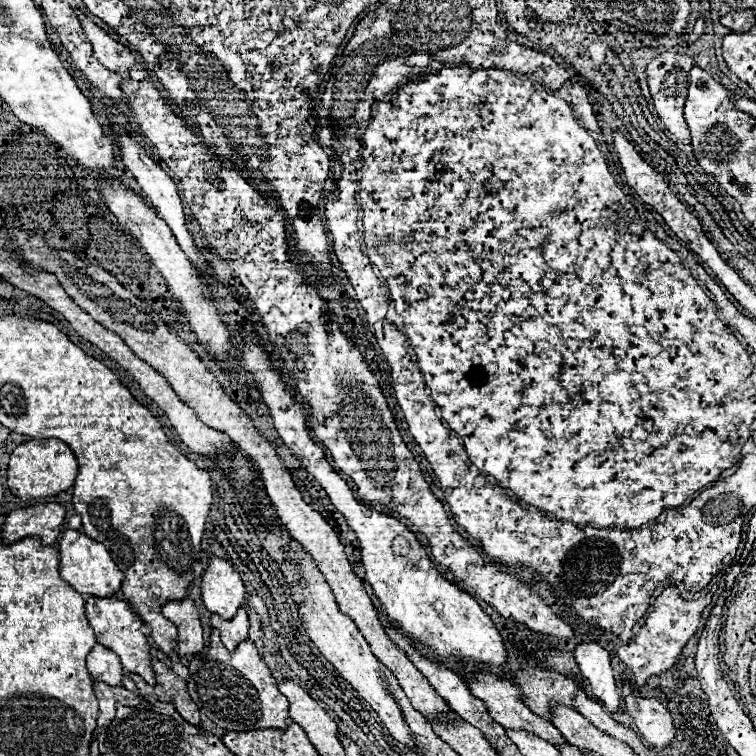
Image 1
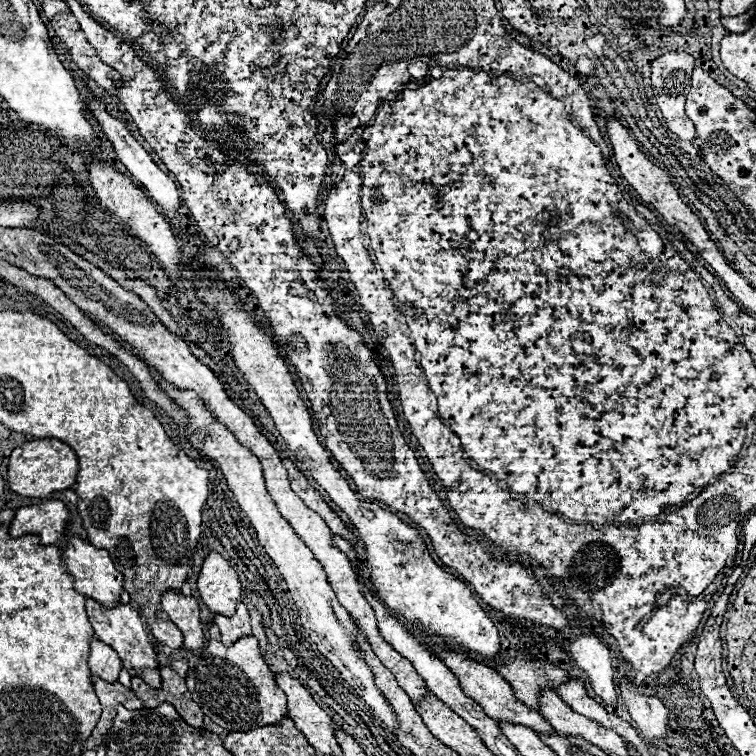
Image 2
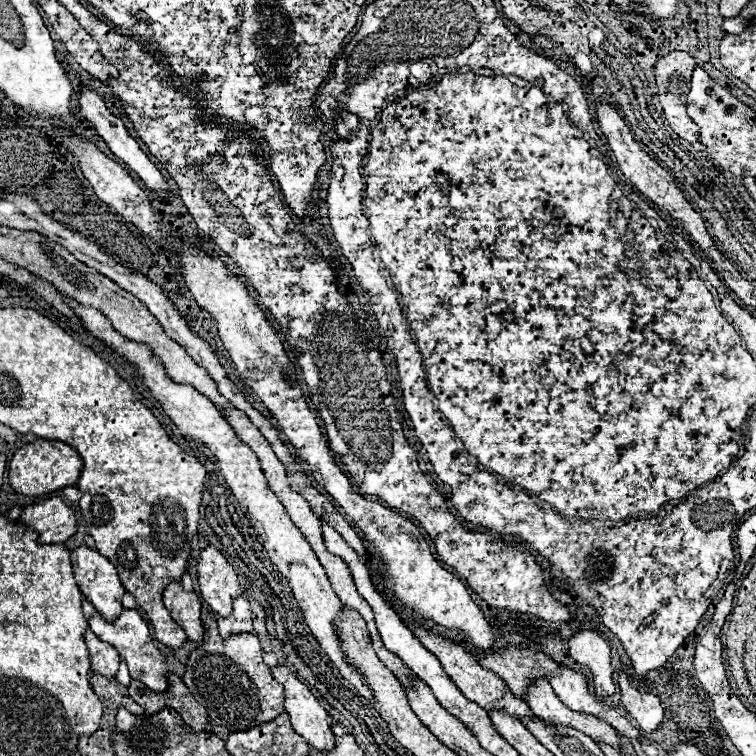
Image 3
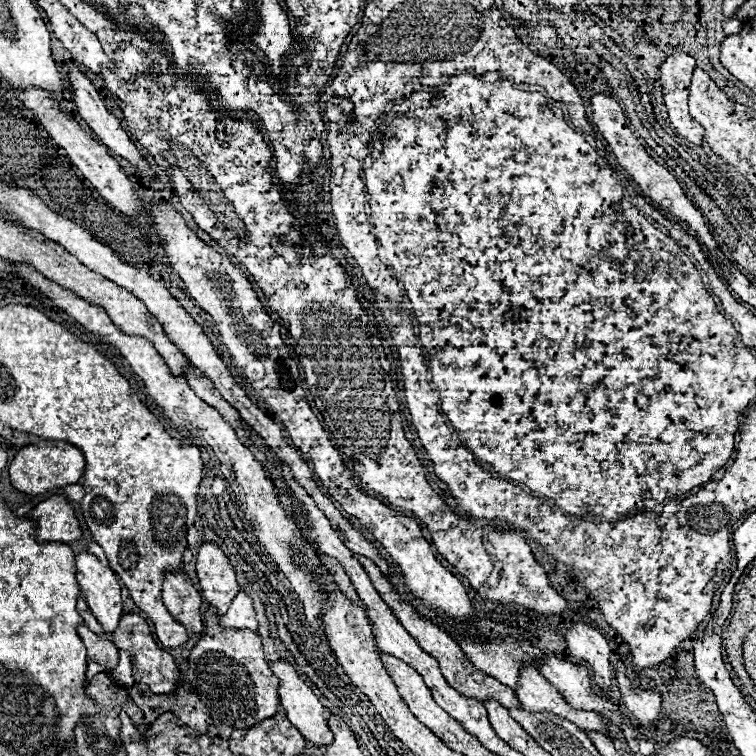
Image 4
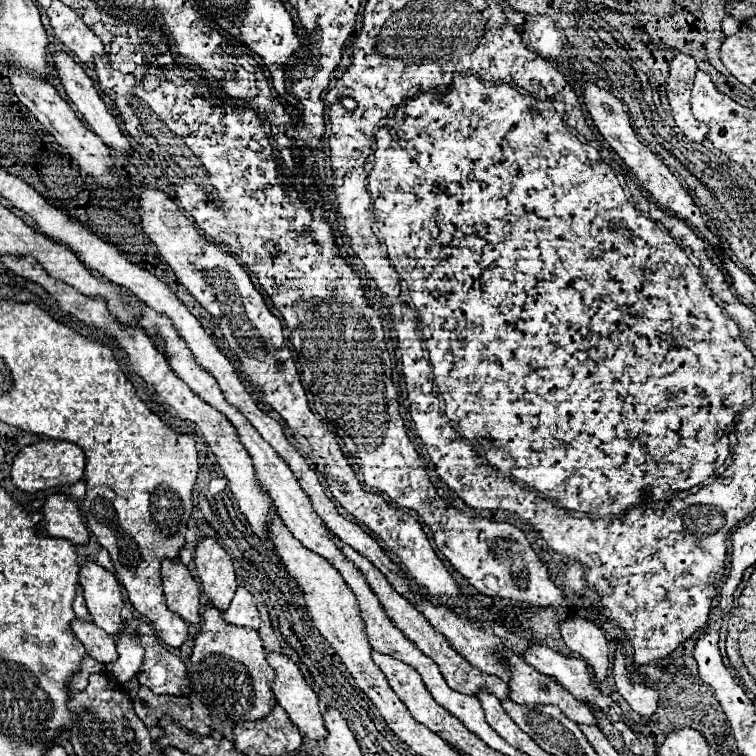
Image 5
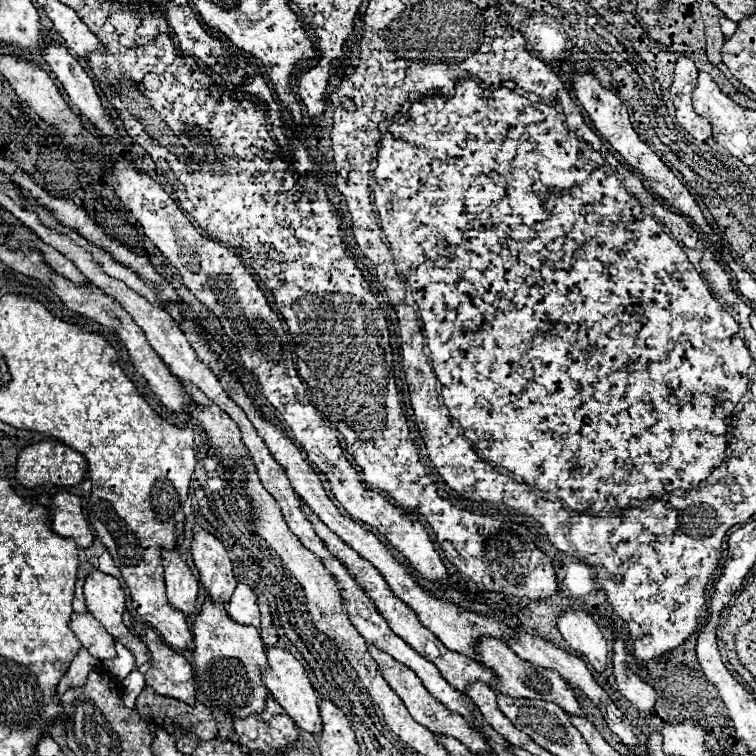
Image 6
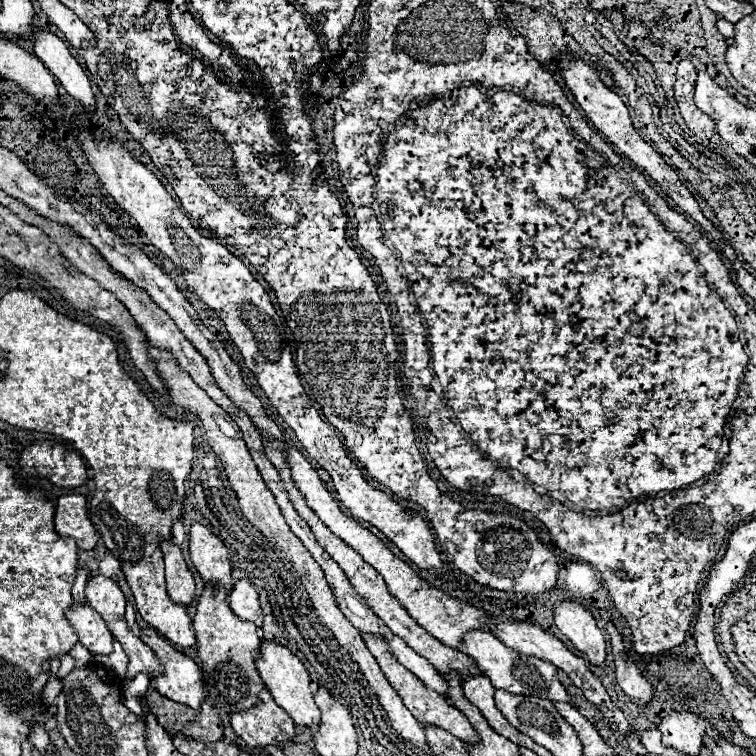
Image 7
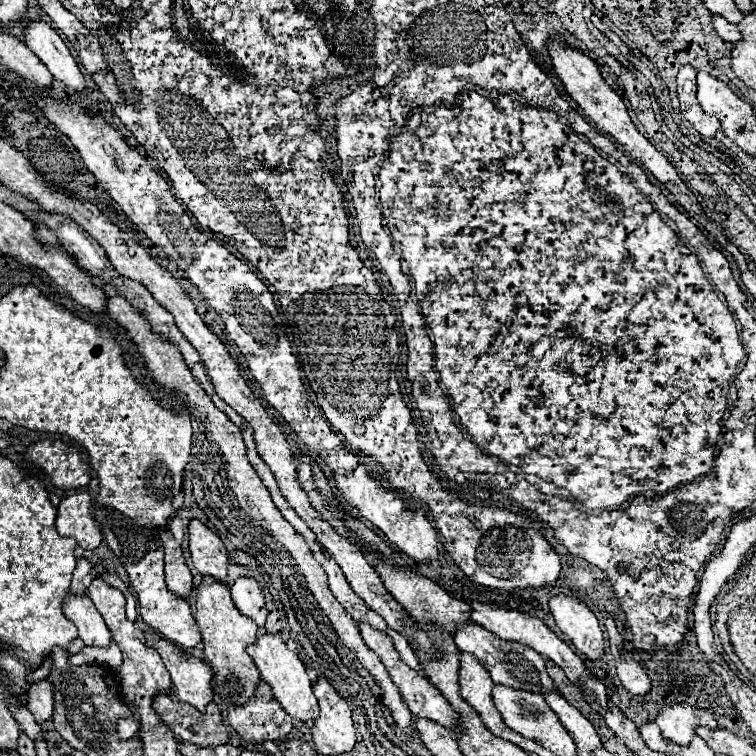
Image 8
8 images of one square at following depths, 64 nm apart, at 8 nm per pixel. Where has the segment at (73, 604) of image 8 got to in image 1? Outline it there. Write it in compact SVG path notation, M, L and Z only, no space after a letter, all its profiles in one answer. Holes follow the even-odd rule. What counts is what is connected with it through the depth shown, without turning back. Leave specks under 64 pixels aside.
M96 644L88 656L88 670L94 680L120 686L122 684L122 664L114 652Z

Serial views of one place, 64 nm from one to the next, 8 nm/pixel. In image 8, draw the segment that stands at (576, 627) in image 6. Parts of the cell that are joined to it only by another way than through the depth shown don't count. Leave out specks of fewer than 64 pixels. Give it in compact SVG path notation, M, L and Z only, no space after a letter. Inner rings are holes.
M556 594L550 598L550 612L560 630L582 654L588 656L588 660L596 660L604 654L604 636L600 624L584 602L572 594Z

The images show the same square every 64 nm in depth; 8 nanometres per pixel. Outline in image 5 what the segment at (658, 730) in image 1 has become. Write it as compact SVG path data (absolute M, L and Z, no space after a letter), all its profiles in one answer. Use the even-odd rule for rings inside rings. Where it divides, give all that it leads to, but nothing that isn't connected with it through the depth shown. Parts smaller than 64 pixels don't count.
M616 644L614 680L616 680L618 692L632 706L634 712L638 712L640 716L652 716L656 712L656 708L658 708L658 692L644 686L644 684L640 684L640 682L632 682L632 678L626 672L626 660L624 660L622 644Z

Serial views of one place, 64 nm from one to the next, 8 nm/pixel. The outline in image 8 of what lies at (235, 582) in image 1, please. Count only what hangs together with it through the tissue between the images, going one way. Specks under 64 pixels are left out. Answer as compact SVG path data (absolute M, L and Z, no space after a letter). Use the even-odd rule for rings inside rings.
M190 520L188 542L190 542L190 554L196 570L200 574L216 578L218 582L226 582L228 552L222 540L200 520Z

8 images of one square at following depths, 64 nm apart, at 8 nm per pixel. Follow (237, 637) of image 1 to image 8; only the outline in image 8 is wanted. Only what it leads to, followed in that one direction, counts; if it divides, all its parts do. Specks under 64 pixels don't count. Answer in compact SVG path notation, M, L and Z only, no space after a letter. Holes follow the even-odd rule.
M248 576L236 578L232 584L232 600L244 616L252 618L258 626L264 626L268 610L266 610L262 590L254 578L248 578Z

